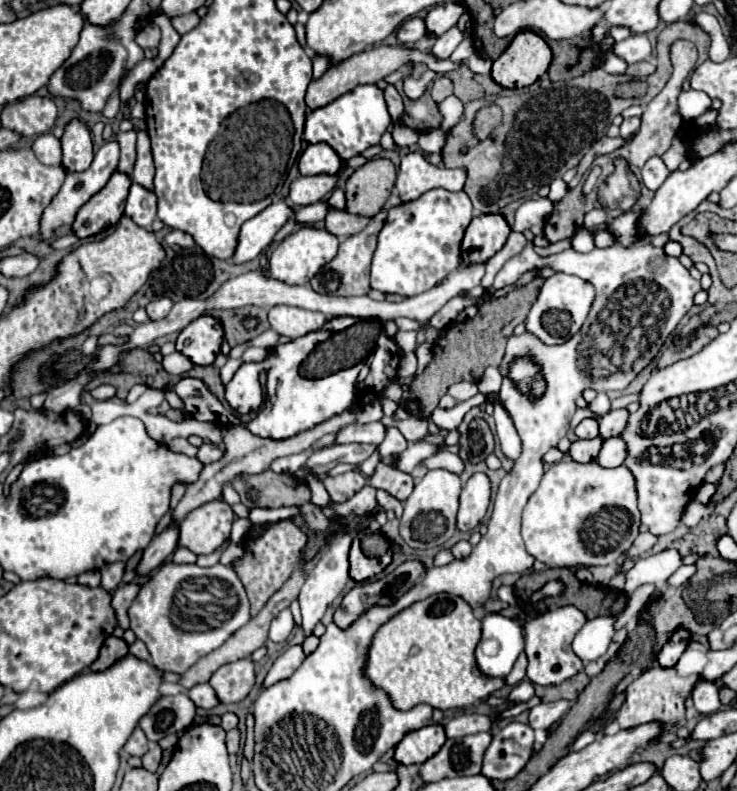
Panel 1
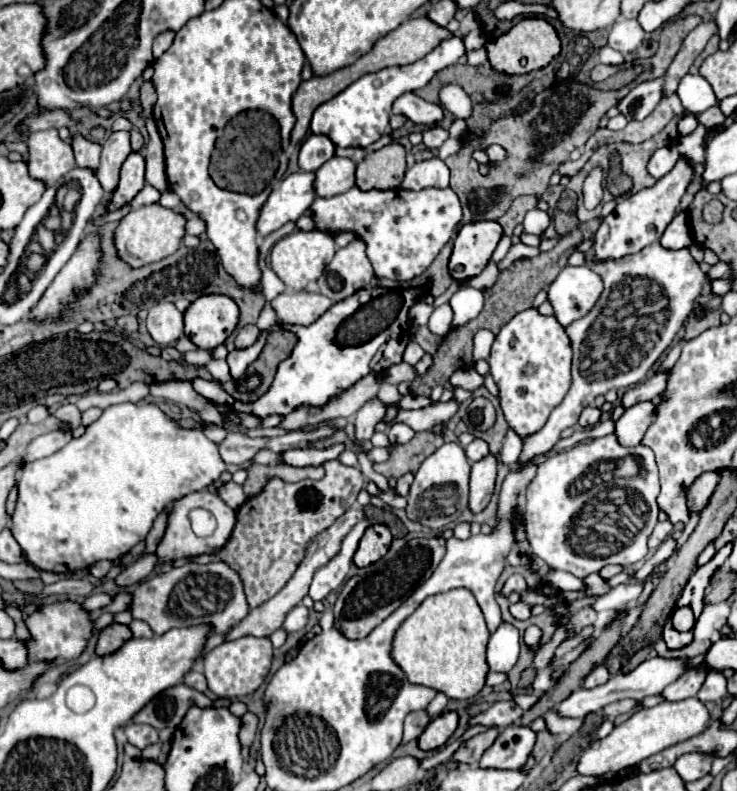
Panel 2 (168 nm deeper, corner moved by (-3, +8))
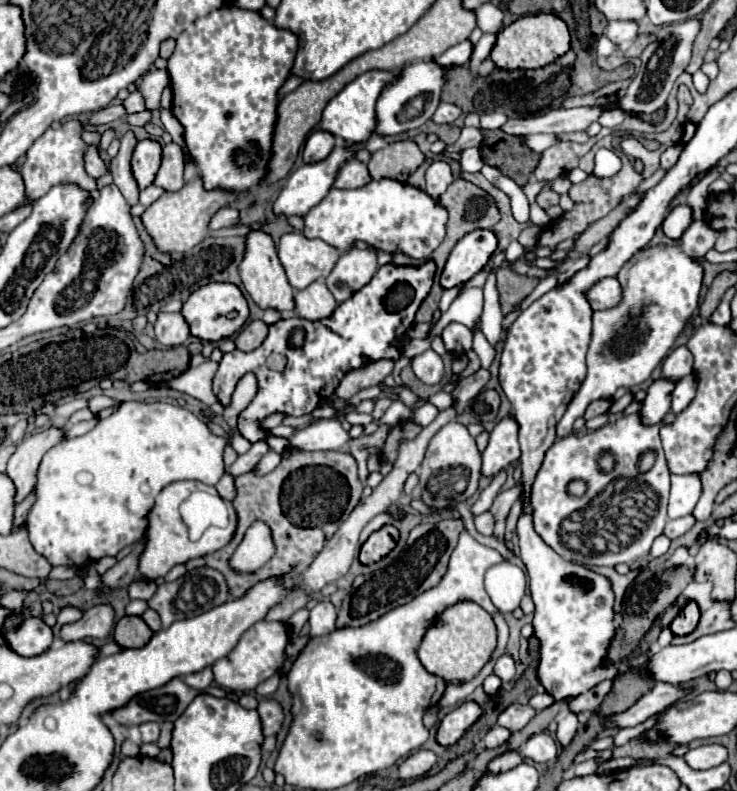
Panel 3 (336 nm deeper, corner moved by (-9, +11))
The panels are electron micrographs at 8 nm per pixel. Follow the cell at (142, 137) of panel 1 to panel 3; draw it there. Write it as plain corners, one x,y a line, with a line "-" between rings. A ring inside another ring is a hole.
170,142
162,150
162,166
156,174
154,184
158,184
160,188
168,192
176,192
184,186
182,170
184,170
184,152
178,144

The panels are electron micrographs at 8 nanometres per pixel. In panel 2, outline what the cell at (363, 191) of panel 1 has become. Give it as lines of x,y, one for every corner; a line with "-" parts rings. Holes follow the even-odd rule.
392,143
364,157
356,165
356,187
370,189
398,189
406,171
406,151
402,145

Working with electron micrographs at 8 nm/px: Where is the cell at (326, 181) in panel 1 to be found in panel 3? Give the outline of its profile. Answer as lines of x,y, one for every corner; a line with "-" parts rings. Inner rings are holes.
348,160
342,170
338,172
338,178
334,182
336,188
360,188
366,186
370,182
370,174
368,174
368,166
362,164
360,160

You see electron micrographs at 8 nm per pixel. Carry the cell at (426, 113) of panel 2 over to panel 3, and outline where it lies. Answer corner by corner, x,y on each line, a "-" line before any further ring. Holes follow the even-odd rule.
442,102
442,104
438,106
438,112
432,116
432,120
438,122
438,124
454,124
454,122
460,118
460,114
462,114
462,110
460,110
458,106

